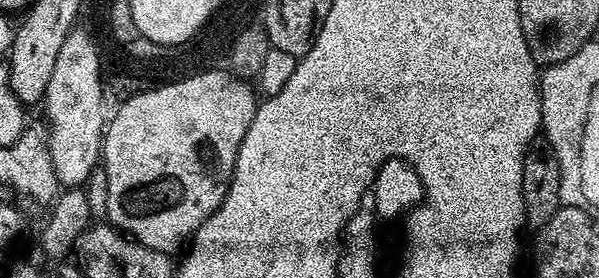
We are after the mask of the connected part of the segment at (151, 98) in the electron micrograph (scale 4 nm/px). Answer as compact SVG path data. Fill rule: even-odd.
M200 70L194 76L186 77L185 80L176 80L173 84L162 85L161 88L152 86L147 92L138 93L137 96L123 101L119 107L120 109L113 116L111 113L110 119L107 121L102 149L102 165L105 168L109 187L107 223L114 228L119 228L121 232L132 237L133 240L137 240L139 244L150 250L158 250L169 254L175 254L176 251L179 253L196 235L196 231L216 213L218 206L222 206L222 202L226 198L228 187L232 181L232 171L236 169L236 159L240 153L242 140L246 138L246 132L250 130L250 122L254 118L258 107L257 93L252 86L238 84L236 77L233 80L227 80L227 76L221 74L213 75L210 73L206 76Z

